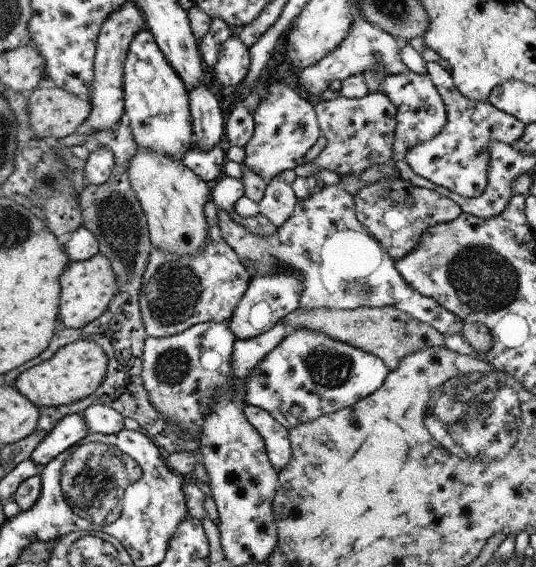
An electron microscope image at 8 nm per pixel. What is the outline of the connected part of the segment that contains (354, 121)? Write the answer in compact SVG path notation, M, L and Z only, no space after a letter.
M371 91L367 96L350 99L339 97L319 101L314 105L320 126L320 134L328 140L323 151L308 167L295 169L298 178L307 178L320 171L331 171L340 177L362 173L371 165L386 165L394 162L394 136L397 130L397 108L383 92Z

